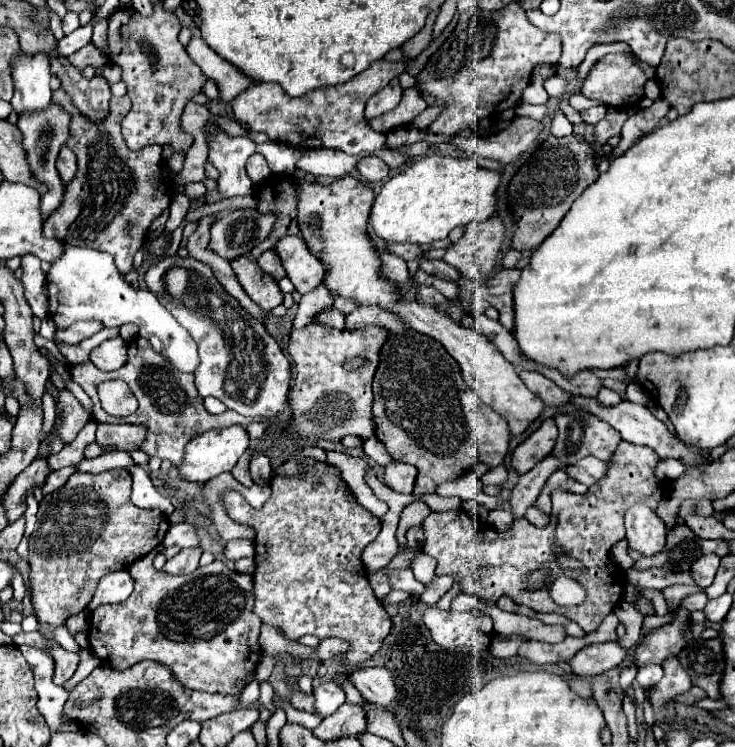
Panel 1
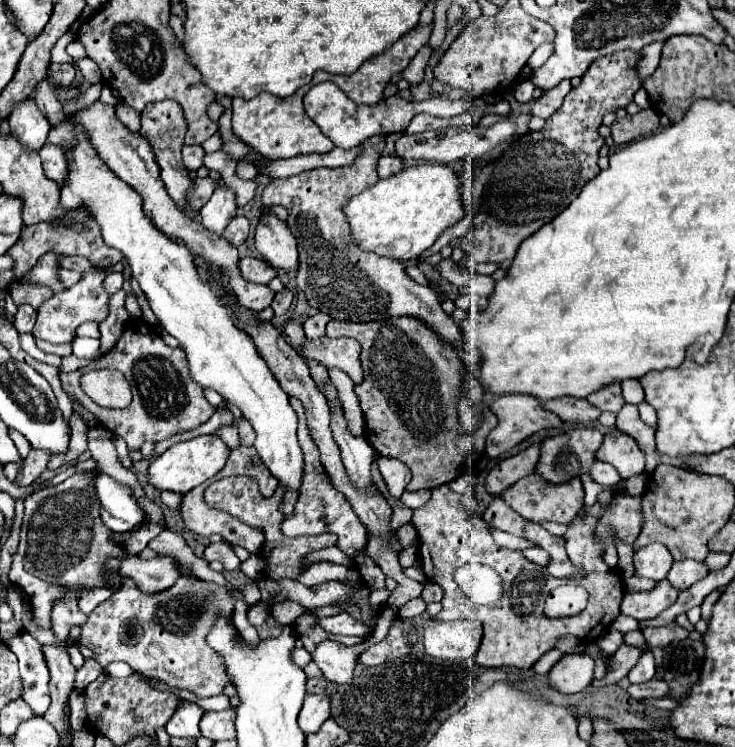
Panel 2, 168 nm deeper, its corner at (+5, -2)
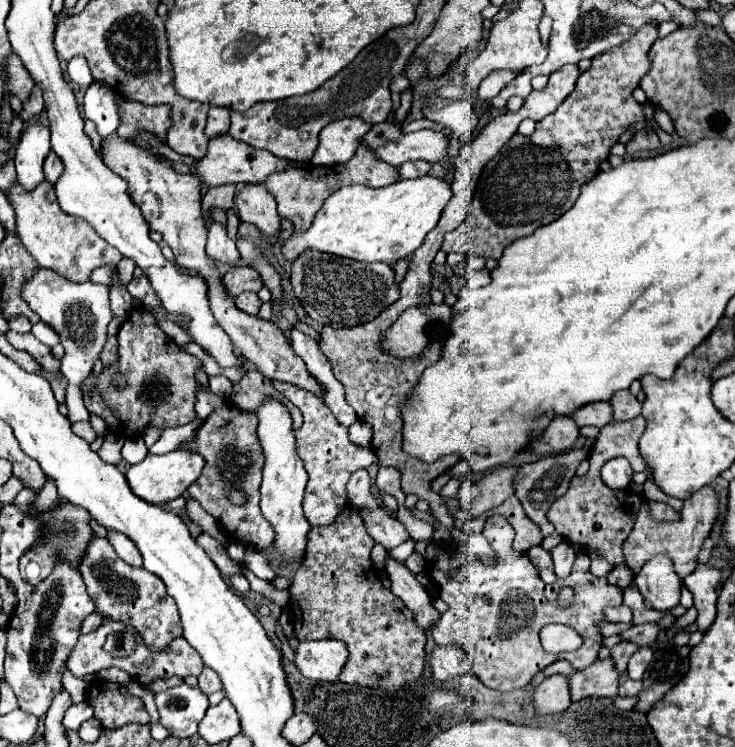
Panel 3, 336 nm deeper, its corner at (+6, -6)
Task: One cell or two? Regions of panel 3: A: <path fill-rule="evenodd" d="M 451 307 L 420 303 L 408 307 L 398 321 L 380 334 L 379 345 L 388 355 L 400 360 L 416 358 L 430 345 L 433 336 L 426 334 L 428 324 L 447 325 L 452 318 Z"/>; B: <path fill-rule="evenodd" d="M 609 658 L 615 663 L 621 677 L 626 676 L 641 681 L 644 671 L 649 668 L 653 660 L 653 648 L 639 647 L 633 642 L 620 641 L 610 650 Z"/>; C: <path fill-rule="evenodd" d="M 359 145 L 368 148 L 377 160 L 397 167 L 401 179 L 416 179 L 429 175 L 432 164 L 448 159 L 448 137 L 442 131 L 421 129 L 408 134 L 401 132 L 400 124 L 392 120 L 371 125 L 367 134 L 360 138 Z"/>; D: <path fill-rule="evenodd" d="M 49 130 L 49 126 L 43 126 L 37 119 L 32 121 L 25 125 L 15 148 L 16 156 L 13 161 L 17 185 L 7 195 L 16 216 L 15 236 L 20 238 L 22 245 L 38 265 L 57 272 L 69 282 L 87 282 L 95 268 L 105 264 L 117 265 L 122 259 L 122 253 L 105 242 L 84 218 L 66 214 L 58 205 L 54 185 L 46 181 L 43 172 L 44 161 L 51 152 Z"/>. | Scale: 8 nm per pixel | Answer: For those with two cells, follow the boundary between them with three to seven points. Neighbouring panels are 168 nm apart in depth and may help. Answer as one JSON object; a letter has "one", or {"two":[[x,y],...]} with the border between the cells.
{"A":"one","B":{"two":[[639,647],[627,661],[626,675]]},"C":{"two":[[431,164],[424,159],[412,159],[404,161],[397,167]]},"D":{"two":[[45,181],[40,182],[31,190],[26,190],[21,185],[17,185]]}}

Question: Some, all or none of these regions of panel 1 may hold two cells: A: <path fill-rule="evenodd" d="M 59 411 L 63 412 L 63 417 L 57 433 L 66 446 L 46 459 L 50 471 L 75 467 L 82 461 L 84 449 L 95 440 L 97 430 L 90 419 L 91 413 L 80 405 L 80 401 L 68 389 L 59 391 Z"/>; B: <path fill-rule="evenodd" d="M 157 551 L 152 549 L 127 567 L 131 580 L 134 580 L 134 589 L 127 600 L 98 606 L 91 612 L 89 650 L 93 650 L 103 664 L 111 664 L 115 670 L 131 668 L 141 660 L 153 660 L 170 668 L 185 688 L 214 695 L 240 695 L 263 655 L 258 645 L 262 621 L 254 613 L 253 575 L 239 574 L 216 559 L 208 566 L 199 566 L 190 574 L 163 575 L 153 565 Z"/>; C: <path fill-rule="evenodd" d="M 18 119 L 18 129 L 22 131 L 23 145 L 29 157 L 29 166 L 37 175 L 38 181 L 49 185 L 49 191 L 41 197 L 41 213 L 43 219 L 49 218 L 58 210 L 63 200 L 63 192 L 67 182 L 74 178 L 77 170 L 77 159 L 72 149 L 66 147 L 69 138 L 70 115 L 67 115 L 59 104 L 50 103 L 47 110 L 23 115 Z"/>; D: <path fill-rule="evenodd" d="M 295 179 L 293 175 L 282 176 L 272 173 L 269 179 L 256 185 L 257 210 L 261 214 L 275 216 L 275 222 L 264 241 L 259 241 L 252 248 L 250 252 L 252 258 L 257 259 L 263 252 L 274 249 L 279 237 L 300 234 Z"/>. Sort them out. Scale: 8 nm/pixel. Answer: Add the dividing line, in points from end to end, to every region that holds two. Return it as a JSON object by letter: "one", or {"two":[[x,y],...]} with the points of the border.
{"A":{"two":[[89,418],[77,434],[66,444]]},"B":"one","C":{"two":[[64,146],[57,152],[55,157],[55,169],[65,183]]},"D":"one"}

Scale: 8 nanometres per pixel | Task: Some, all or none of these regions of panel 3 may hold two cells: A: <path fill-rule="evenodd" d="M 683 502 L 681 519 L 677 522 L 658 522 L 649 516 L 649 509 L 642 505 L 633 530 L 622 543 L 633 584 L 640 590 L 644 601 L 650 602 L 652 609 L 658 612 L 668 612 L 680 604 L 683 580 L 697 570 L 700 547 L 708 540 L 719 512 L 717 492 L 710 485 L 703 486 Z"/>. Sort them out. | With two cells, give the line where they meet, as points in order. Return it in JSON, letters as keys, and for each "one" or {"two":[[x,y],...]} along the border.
{"A":{"two":[[634,577],[650,558],[656,554],[663,554],[671,560],[675,573],[682,581]]}}

